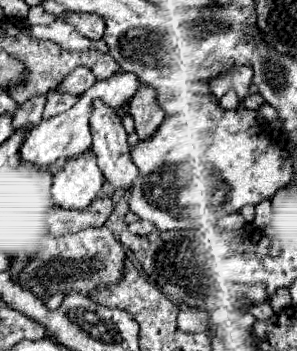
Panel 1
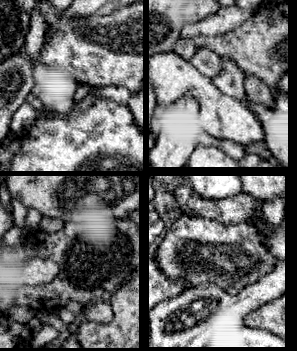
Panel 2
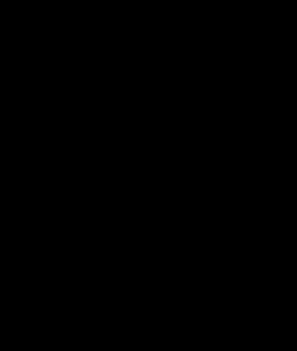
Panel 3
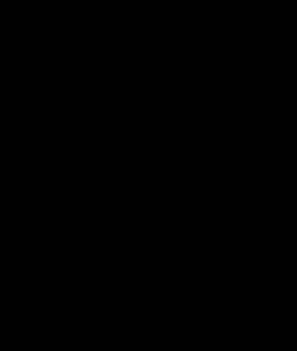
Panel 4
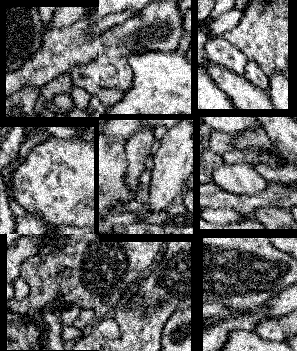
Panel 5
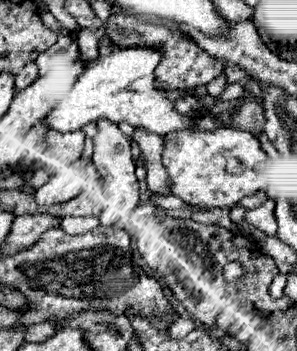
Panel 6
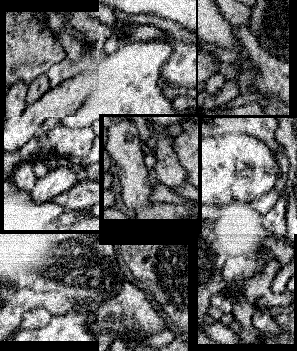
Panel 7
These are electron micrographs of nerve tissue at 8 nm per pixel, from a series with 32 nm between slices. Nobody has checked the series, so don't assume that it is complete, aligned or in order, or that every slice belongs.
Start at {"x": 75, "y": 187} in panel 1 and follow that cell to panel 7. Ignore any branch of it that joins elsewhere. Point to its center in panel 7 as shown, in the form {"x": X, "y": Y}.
{"x": 56, "y": 180}

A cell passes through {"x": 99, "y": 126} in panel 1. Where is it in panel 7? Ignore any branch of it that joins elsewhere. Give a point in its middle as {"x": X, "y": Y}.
{"x": 125, "y": 146}

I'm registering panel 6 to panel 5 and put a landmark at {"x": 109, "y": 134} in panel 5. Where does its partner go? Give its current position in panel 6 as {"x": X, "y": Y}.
{"x": 177, "y": 128}

